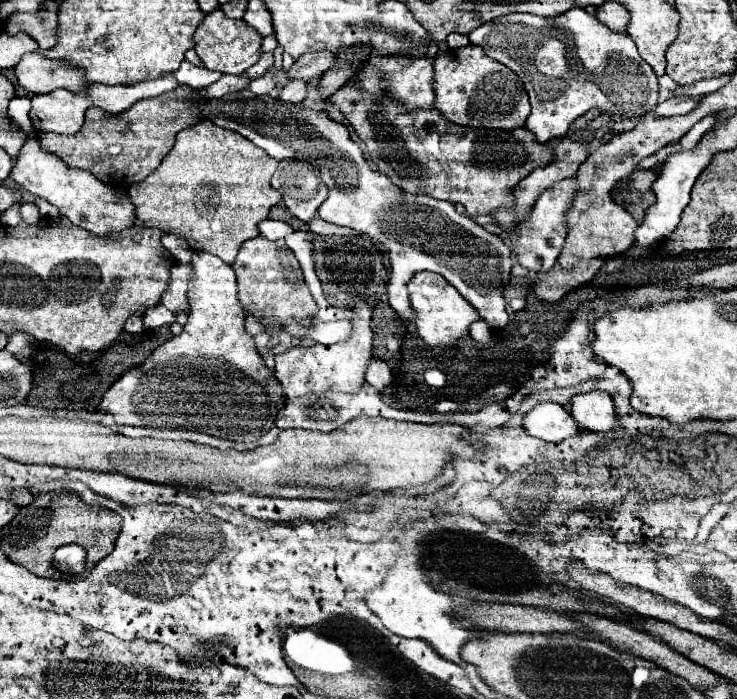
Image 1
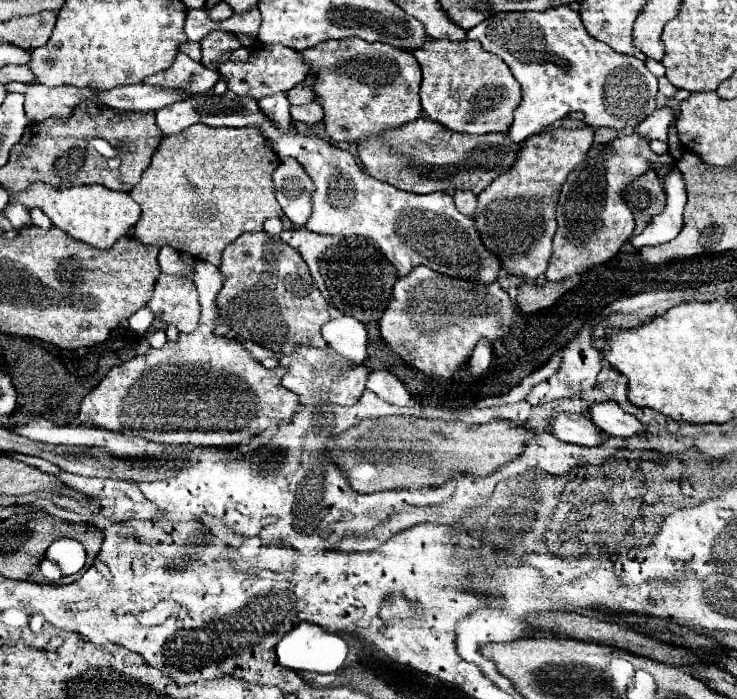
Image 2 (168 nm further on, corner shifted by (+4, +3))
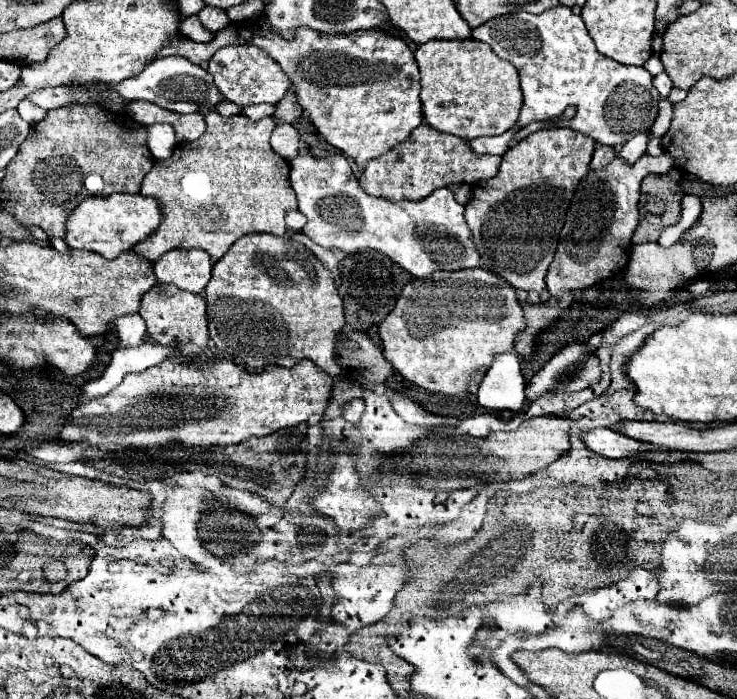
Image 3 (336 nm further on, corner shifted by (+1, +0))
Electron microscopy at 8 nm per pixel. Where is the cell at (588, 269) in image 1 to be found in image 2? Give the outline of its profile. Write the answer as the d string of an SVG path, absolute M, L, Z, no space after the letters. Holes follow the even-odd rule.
M580 274L570 276L562 282L544 282L544 284L536 284L534 280L524 280L518 288L516 302L522 312L544 310L544 308L552 306L568 290L566 282L580 282Z

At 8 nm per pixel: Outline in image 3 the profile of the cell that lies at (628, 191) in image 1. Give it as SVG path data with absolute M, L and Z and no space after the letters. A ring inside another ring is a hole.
M674 167L665 175L647 175L641 183L639 227L633 235L633 245L653 243L665 227L679 221L681 199L685 197L680 184L683 172Z

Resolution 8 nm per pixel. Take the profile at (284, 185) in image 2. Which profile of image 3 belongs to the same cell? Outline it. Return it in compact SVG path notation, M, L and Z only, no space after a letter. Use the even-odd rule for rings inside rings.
M289 211L285 215L285 223L287 223L287 231L295 233L295 231L301 231L303 229L303 225L307 223L307 219L299 211Z

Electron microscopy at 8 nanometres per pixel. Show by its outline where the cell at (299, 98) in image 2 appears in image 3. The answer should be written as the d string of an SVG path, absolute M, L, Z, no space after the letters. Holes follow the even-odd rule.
M289 89L287 95L275 105L275 119L277 123L293 123L303 115L303 109L299 107L299 103L295 101L295 93Z

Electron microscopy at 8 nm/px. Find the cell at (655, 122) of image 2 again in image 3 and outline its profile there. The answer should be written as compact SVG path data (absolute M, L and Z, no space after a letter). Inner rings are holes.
M639 133L635 135L631 141L627 141L621 149L619 149L619 157L623 157L627 163L635 163L647 149L647 141L649 141L649 133Z

